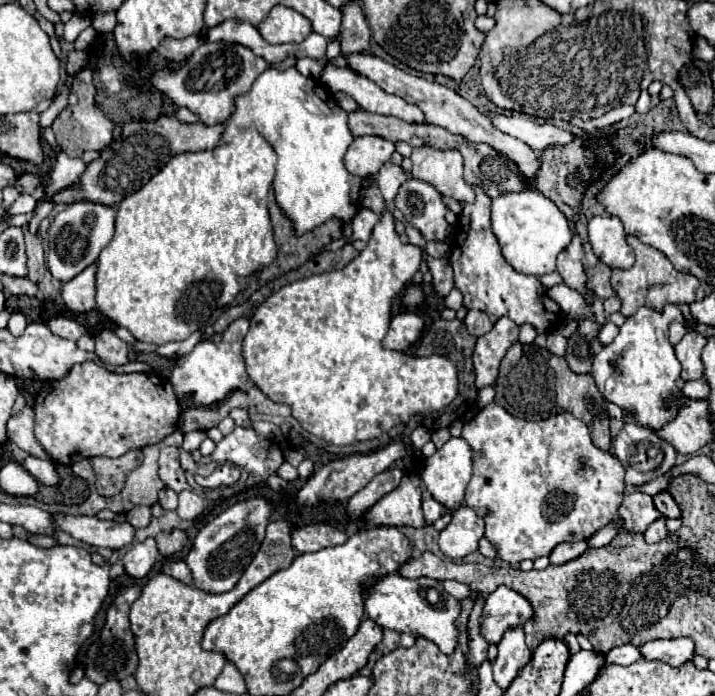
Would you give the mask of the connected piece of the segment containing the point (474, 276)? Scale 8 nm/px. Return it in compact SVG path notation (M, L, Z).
M474 186L476 200L474 204L460 204L462 212L458 214L458 224L466 234L464 242L456 242L458 258L450 258L454 268L454 284L464 294L464 306L482 310L496 322L502 316L512 318L518 326L532 324L540 334L550 332L558 326L562 314L560 306L548 298L540 280L536 276L526 276L516 272L500 252L500 244L490 226L490 196L482 190L482 186Z

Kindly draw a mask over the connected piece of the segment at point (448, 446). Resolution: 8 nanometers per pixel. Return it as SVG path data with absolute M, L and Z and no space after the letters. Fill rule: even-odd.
M452 436L434 456L426 458L420 476L440 504L456 510L462 504L466 484L472 476L470 444L462 436Z

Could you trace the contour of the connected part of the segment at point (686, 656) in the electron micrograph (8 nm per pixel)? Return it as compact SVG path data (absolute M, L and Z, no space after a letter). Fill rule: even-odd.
M690 638L652 640L638 648L646 660L662 660L670 666L682 666L694 658L694 640Z

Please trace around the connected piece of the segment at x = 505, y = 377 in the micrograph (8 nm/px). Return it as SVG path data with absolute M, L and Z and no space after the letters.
M514 342L506 352L500 364L500 376L496 382L502 388L502 396L506 402L498 402L510 414L526 418L526 420L542 420L556 412L570 412L578 420L582 420L592 434L592 440L598 448L610 448L610 416L606 412L606 400L598 392L592 374L576 374L570 370L564 358L552 356L548 350L538 348L534 344Z

